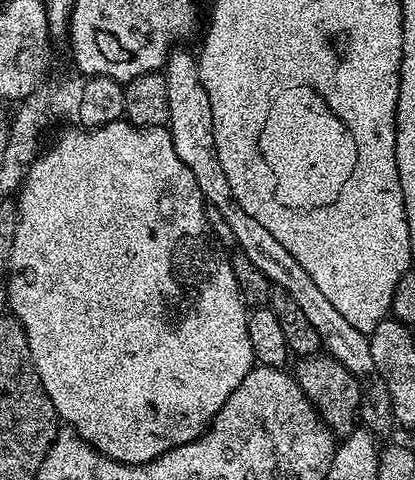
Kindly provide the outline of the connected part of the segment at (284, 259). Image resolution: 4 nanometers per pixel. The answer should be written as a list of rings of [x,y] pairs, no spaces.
[[[181,47],[176,48],[169,54],[163,72],[168,86],[170,113],[167,128],[173,137],[173,149],[176,150],[178,159],[189,165],[204,202],[208,206],[217,208],[226,224],[232,229],[234,246],[243,251],[245,257],[249,257],[249,261],[253,261],[253,265],[257,265],[257,269],[261,269],[261,273],[265,273],[265,277],[271,280],[278,290],[289,293],[289,297],[297,301],[298,307],[305,312],[306,319],[313,324],[313,329],[317,329],[317,337],[321,337],[323,342],[322,350],[337,361],[341,361],[341,365],[345,365],[345,369],[353,373],[361,389],[359,418],[362,426],[376,437],[389,434],[391,427],[396,426],[393,401],[389,397],[385,377],[377,373],[377,364],[373,361],[373,353],[369,350],[371,340],[368,332],[349,325],[349,321],[345,321],[345,317],[341,317],[341,313],[333,309],[325,293],[321,293],[321,289],[313,285],[313,277],[309,277],[309,273],[305,273],[305,269],[297,265],[297,260],[291,256],[289,249],[285,249],[285,245],[275,240],[262,225],[257,225],[257,221],[253,221],[253,217],[249,217],[245,209],[241,209],[241,205],[237,205],[236,199],[233,198],[232,186],[226,180],[225,169],[217,158],[216,142],[213,140],[213,113],[209,95],[201,84],[196,56]]]

